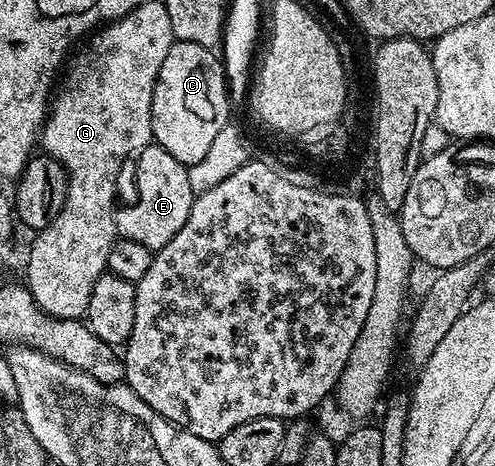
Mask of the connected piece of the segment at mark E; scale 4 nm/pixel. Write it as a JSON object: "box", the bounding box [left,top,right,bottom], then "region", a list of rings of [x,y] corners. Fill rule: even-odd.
{"box":[115,145,193,251],"region":[[[157,145],[146,146],[138,151],[135,162],[135,190],[139,195],[128,206],[120,205],[115,212],[115,232],[118,237],[137,240],[151,251],[161,249],[189,220],[193,195],[189,188],[187,167],[182,166],[165,148]]]}

